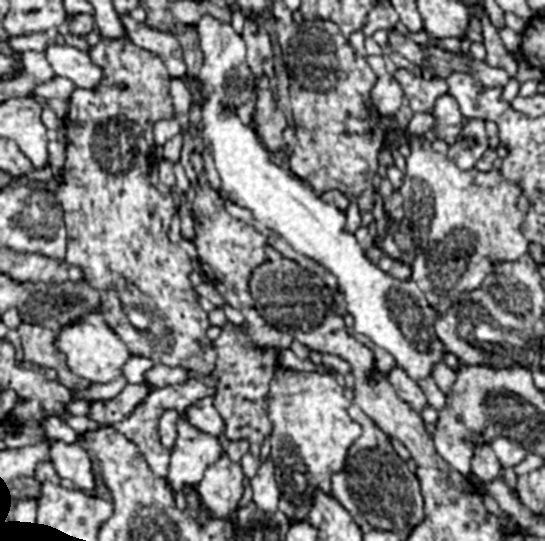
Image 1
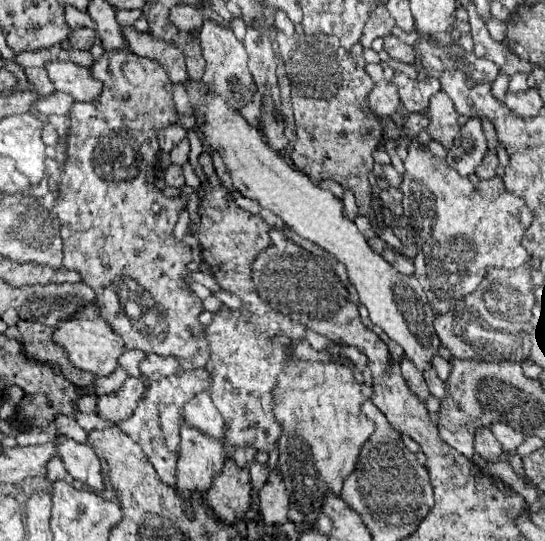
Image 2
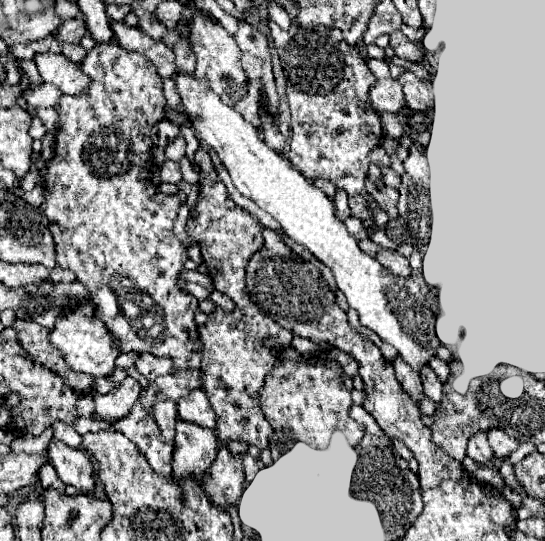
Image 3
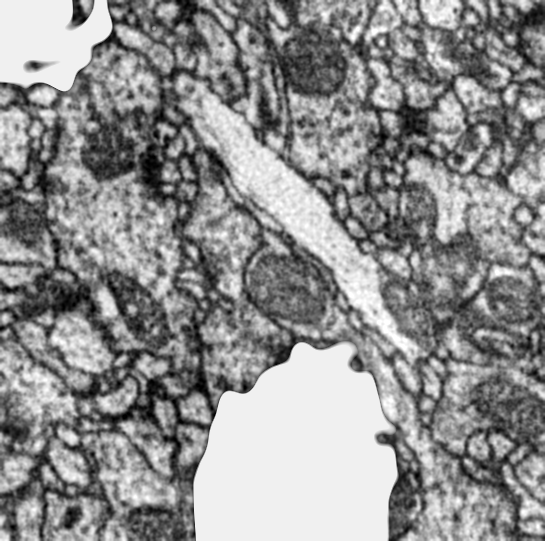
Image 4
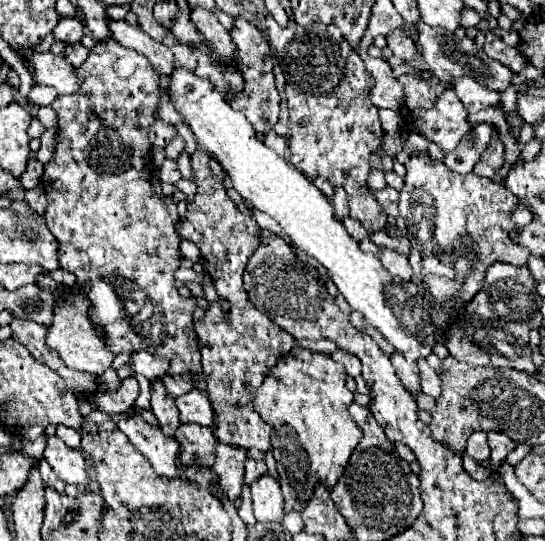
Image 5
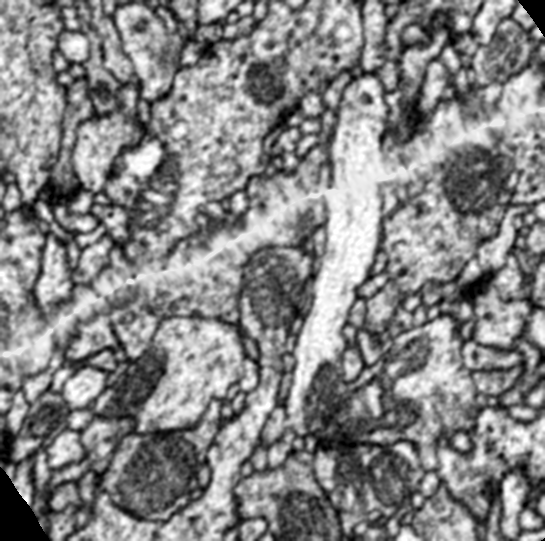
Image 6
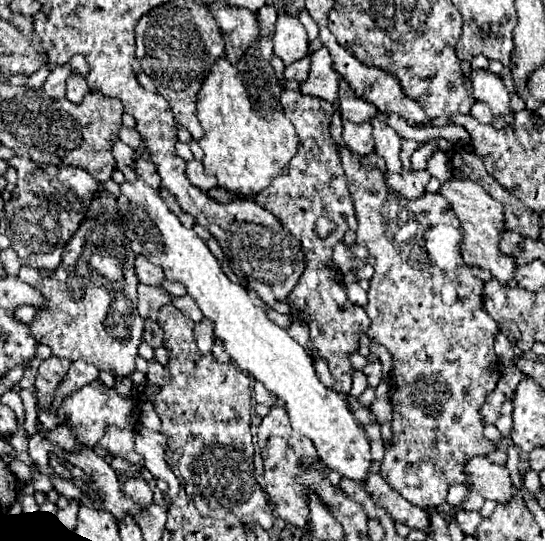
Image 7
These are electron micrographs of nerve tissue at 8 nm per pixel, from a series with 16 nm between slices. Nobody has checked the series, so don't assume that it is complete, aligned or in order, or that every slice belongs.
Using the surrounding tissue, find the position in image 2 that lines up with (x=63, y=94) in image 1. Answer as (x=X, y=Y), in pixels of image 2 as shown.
(x=65, y=110)

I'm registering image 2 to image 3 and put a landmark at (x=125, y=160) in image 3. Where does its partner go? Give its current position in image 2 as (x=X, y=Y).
(x=132, y=165)

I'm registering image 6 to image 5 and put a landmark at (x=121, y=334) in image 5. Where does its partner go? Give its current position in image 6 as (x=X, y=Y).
(x=127, y=189)

